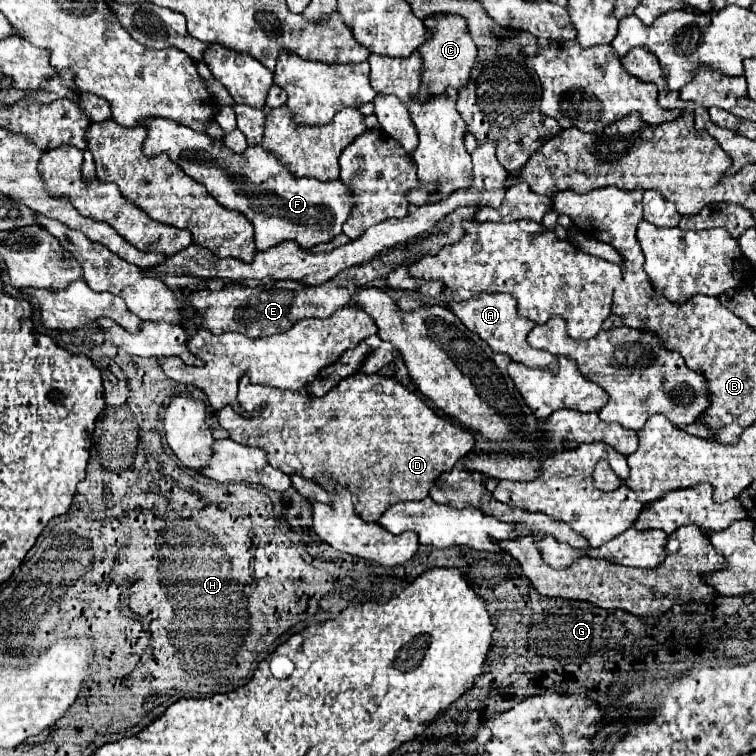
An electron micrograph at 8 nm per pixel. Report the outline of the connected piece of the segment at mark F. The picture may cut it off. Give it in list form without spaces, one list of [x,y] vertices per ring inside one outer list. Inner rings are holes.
[[[155,118],[143,126],[147,128],[147,140],[143,146],[145,154],[155,156],[167,152],[169,158],[181,166],[185,174],[201,182],[219,204],[251,218],[257,250],[269,250],[285,240],[297,242],[303,250],[331,242],[341,234],[343,222],[347,222],[355,206],[355,194],[341,178],[329,182],[295,178],[291,170],[261,144],[249,146],[243,154],[237,154],[227,148],[223,140],[173,124],[171,120]]]

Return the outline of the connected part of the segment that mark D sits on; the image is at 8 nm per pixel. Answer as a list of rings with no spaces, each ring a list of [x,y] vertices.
[[[243,374],[241,380],[239,380],[239,396],[237,396],[237,400],[239,400],[239,406],[241,406],[249,416],[241,416],[241,414],[235,412],[233,408],[223,408],[223,410],[219,412],[219,424],[231,432],[231,436],[229,436],[231,440],[235,440],[235,442],[239,442],[239,444],[243,444],[243,446],[257,446],[257,448],[261,448],[261,450],[267,450],[267,460],[269,460],[269,464],[271,464],[273,468],[279,468],[279,470],[285,472],[287,476],[295,476],[295,474],[297,474],[297,476],[303,476],[303,478],[307,478],[307,480],[315,480],[315,476],[323,476],[323,474],[333,476],[333,478],[331,478],[331,484],[333,484],[333,482],[339,482],[339,484],[343,484],[343,486],[351,488],[351,492],[353,492],[353,496],[355,496],[355,512],[359,512],[359,516],[361,516],[363,520],[367,520],[367,522],[377,522],[377,518],[379,518],[389,506],[393,506],[393,504],[397,504],[397,502],[403,502],[403,500],[423,500],[423,498],[427,496],[431,484],[435,482],[435,478],[437,478],[439,474],[443,474],[443,472],[449,472],[449,470],[455,466],[455,462],[457,462],[459,458],[463,458],[465,454],[471,452],[471,448],[473,448],[473,444],[475,444],[471,432],[467,432],[465,428],[461,428],[461,426],[457,426],[457,424],[445,420],[443,416],[437,416],[419,396],[415,396],[413,392],[409,392],[403,384],[399,384],[399,382],[391,380],[391,378],[385,378],[385,376],[377,376],[377,374],[351,374],[351,376],[343,378],[337,386],[333,386],[333,388],[331,388],[325,396],[321,396],[321,398],[307,394],[305,388],[303,388],[303,390],[297,390],[297,392],[291,392],[291,390],[273,388],[273,386],[251,384],[251,382],[249,382],[249,376]]]

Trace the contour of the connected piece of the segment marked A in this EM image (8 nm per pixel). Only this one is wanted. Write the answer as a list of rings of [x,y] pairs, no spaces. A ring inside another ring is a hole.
[[[479,294],[473,296],[471,300],[461,300],[461,302],[449,302],[449,308],[455,312],[455,316],[475,334],[479,334],[493,352],[501,352],[511,356],[513,362],[527,364],[531,368],[541,368],[541,366],[553,366],[555,356],[545,352],[545,350],[535,350],[527,344],[527,334],[535,326],[533,320],[521,318],[515,308],[515,298],[511,294]]]

